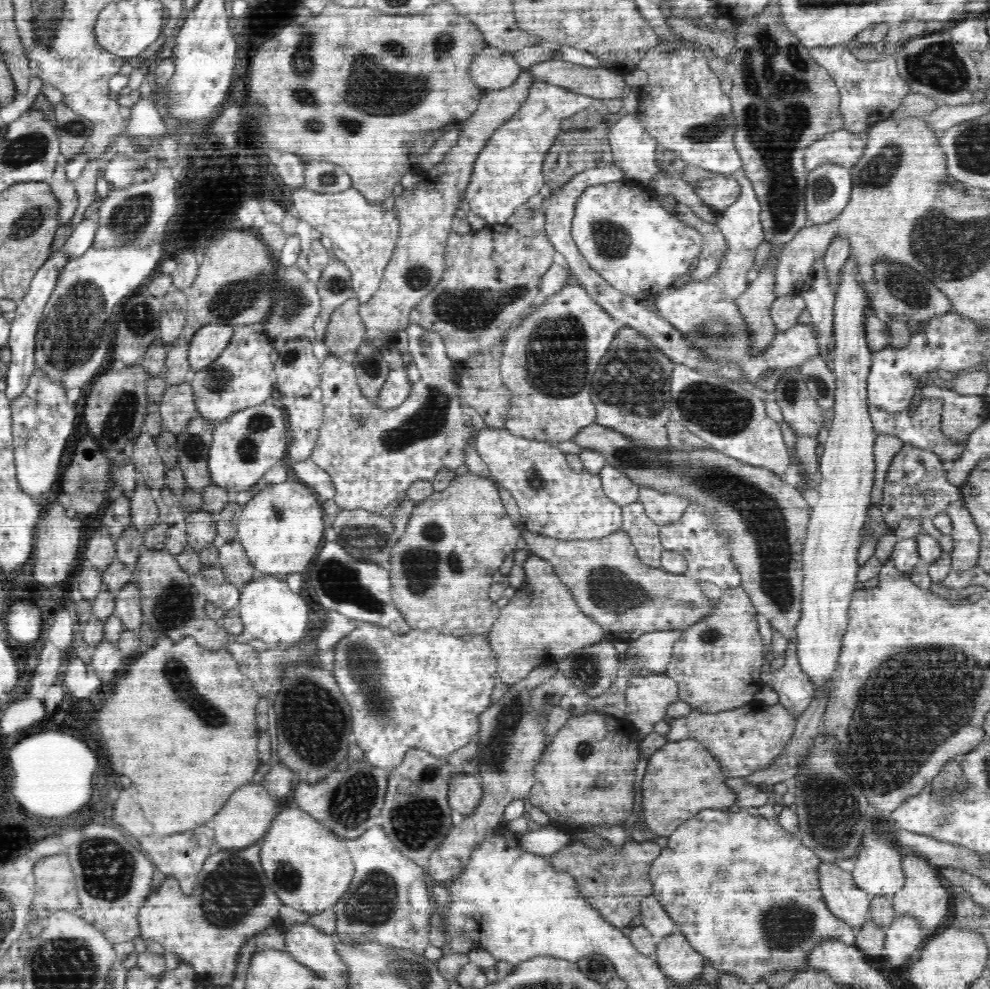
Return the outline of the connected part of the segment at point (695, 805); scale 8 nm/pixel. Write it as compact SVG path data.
M696 740L666 742L649 757L641 785L641 806L647 827L664 840L704 809L728 810L736 802L736 794L726 785L726 778L716 759Z

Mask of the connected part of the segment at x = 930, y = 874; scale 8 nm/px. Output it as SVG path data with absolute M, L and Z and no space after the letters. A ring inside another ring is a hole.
M906 852L903 857L902 870L904 870L904 886L892 896L893 910L895 916L909 916L917 922L917 926L923 930L940 929L943 925L950 922L951 896L948 896L947 889L940 883L940 875L936 874L936 867L918 853ZM946 920L946 922L944 922Z

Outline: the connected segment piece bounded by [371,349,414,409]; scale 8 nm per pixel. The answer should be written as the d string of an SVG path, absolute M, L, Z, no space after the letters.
M408 349L401 354L401 366L388 373L386 382L379 390L377 401L371 403L382 409L400 406L410 394L412 384L408 381L405 371L407 363L414 361Z

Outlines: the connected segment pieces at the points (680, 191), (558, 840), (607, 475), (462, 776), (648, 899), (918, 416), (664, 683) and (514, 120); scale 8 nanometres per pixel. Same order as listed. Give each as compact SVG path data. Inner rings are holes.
M660 174L660 176L654 176L648 186L656 188L657 195L671 197L681 207L690 207L691 211L699 216L700 219L711 224L716 223L717 216L715 213L708 212L708 208L704 208L704 204L700 204L700 200L696 200L696 193L692 186L686 184L681 178Z
M542 826L541 829L519 835L520 847L528 853L550 857L572 841L572 835L562 829Z
M611 465L604 466L600 472L601 484L606 497L618 506L626 506L639 501L638 487L630 477L626 477L619 469Z
M456 773L449 780L449 784L449 806L464 816L472 814L483 793L478 777L468 773Z
M654 895L644 896L640 902L641 926L652 933L656 945L678 930L677 924L669 918L668 913L657 902Z
M925 397L916 407L916 410L912 412L909 409L902 409L900 412L888 412L870 404L869 407L875 433L892 433L905 443L913 444L916 448L932 451L940 459L942 466L950 468L966 450L966 439L958 441L958 439L944 435L944 431L942 431L944 401L938 397L930 397L929 399Z
M665 673L632 676L625 695L625 718L638 731L639 743L657 722L666 720L668 708L680 702L677 682Z
M536 80L528 88L528 96L525 97L524 104L492 134L492 140L488 140L487 146L479 152L475 160L474 172L470 183L467 184L465 195L471 211L481 216L488 225L505 224L506 220L516 212L516 208L527 203L539 191L545 191L543 162L556 136L560 134L563 120L570 118L583 108L597 108L600 105L602 105L602 99L586 96L583 93L574 93L569 89Z

